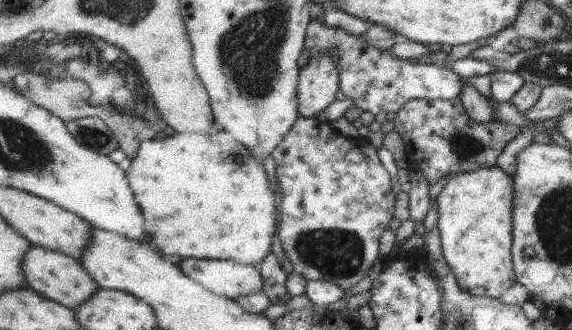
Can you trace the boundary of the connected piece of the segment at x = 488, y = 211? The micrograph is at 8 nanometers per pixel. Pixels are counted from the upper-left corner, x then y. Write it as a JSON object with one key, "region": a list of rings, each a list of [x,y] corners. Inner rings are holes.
{"region":[[[494,165],[451,175],[436,199],[441,255],[461,290],[521,306],[529,294],[514,276],[510,258],[514,179]]]}

